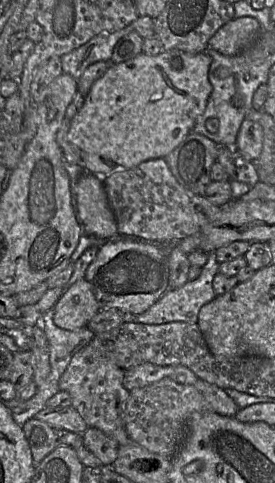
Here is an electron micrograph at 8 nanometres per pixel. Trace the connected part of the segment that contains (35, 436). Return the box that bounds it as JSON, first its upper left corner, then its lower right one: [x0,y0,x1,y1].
[22,418,83,467]

